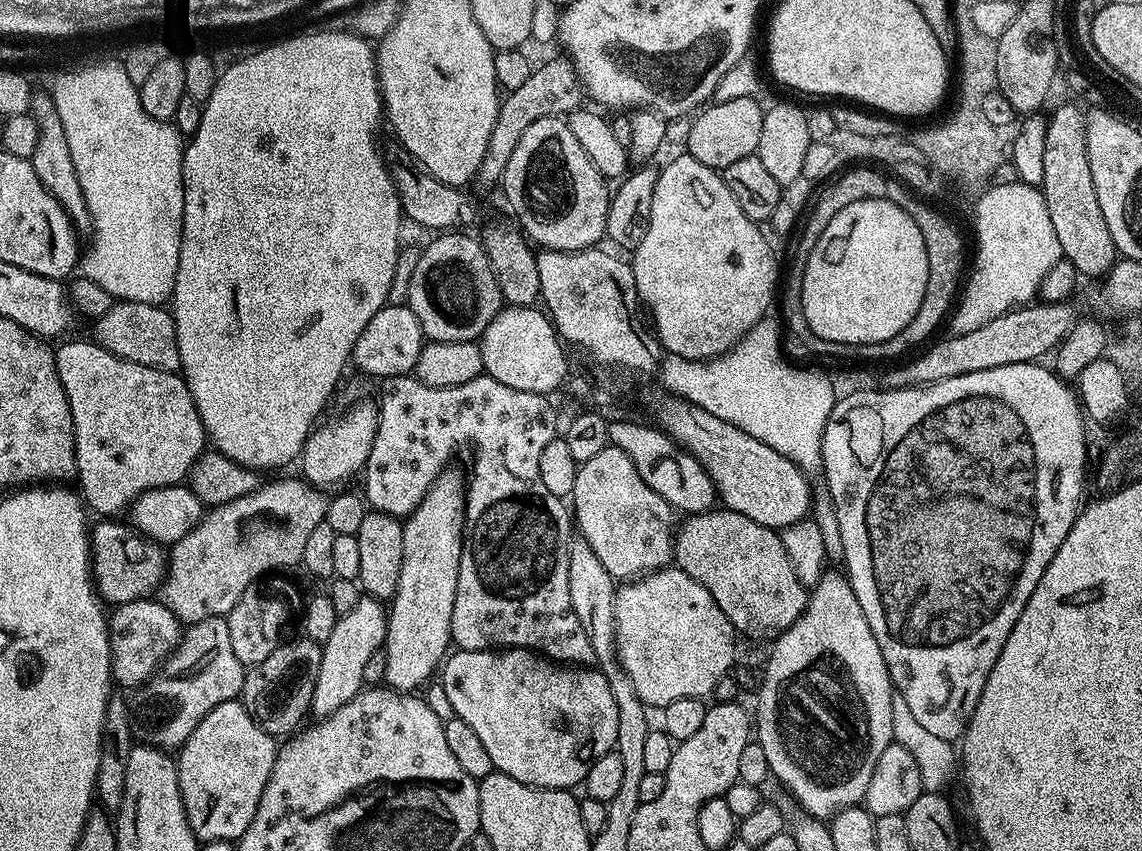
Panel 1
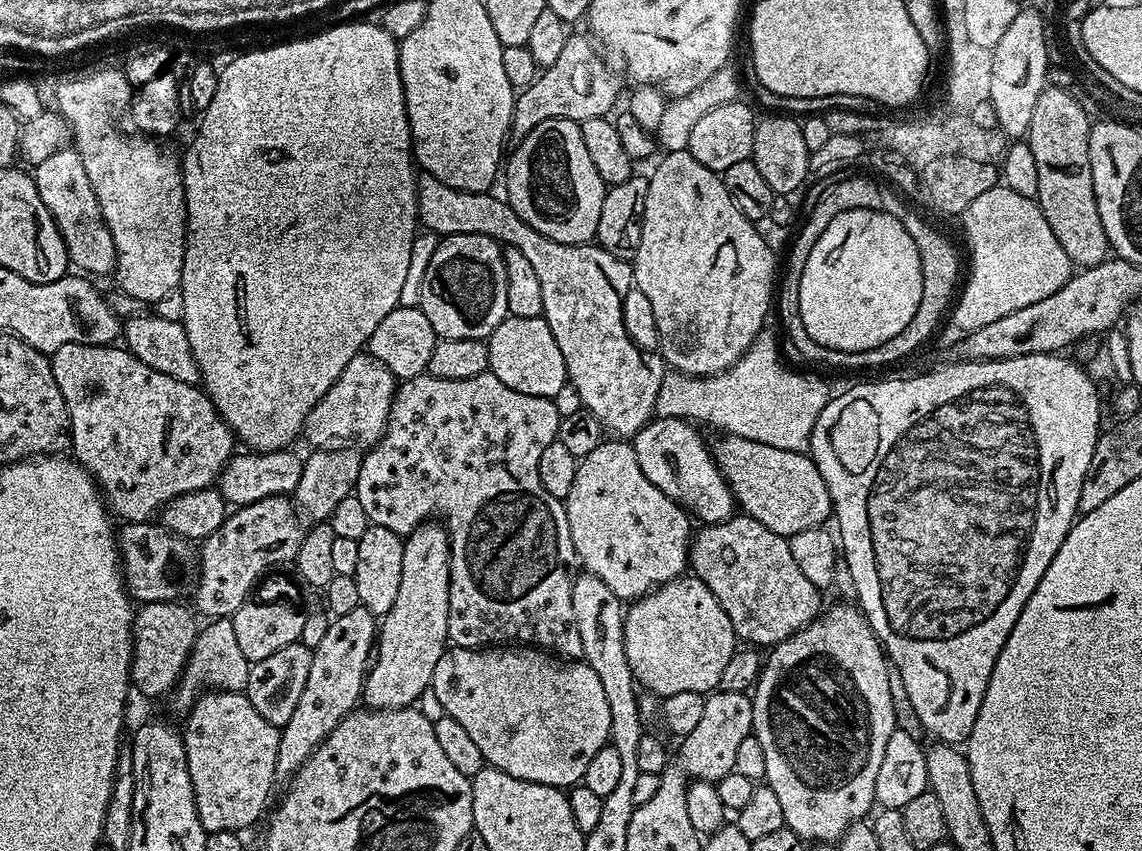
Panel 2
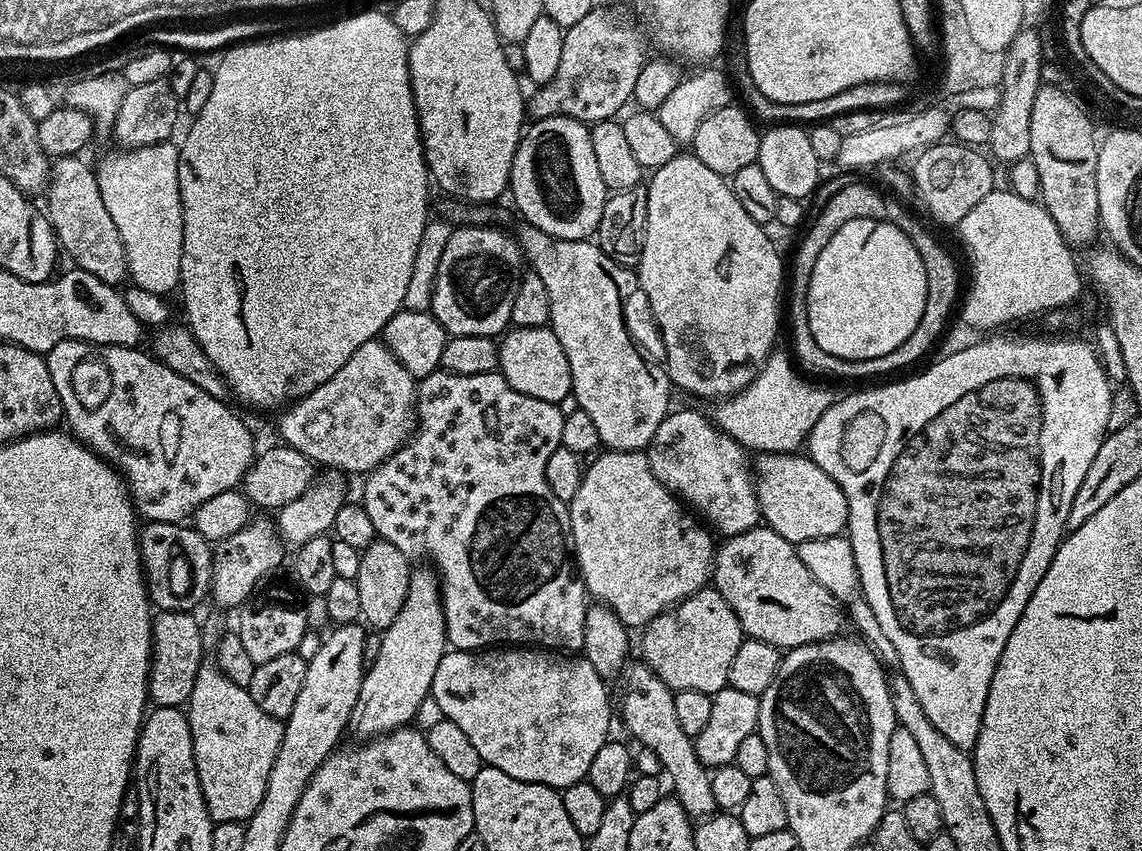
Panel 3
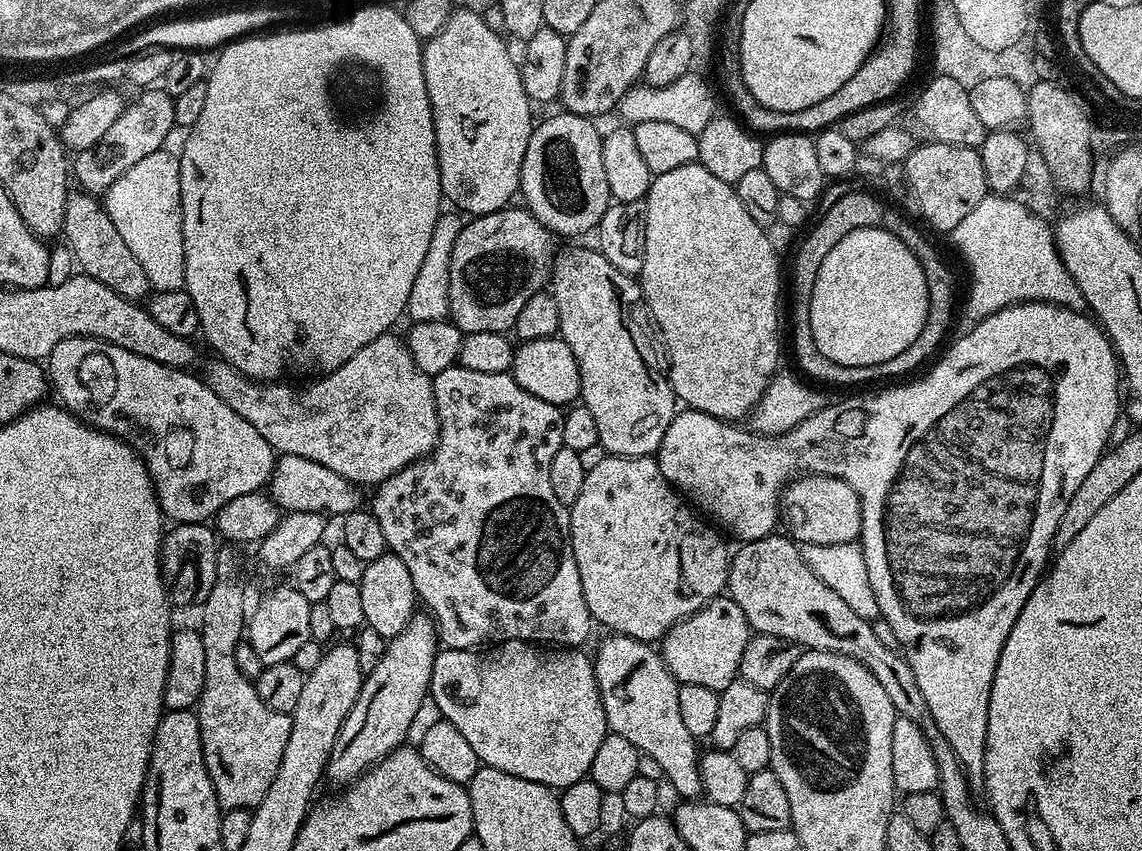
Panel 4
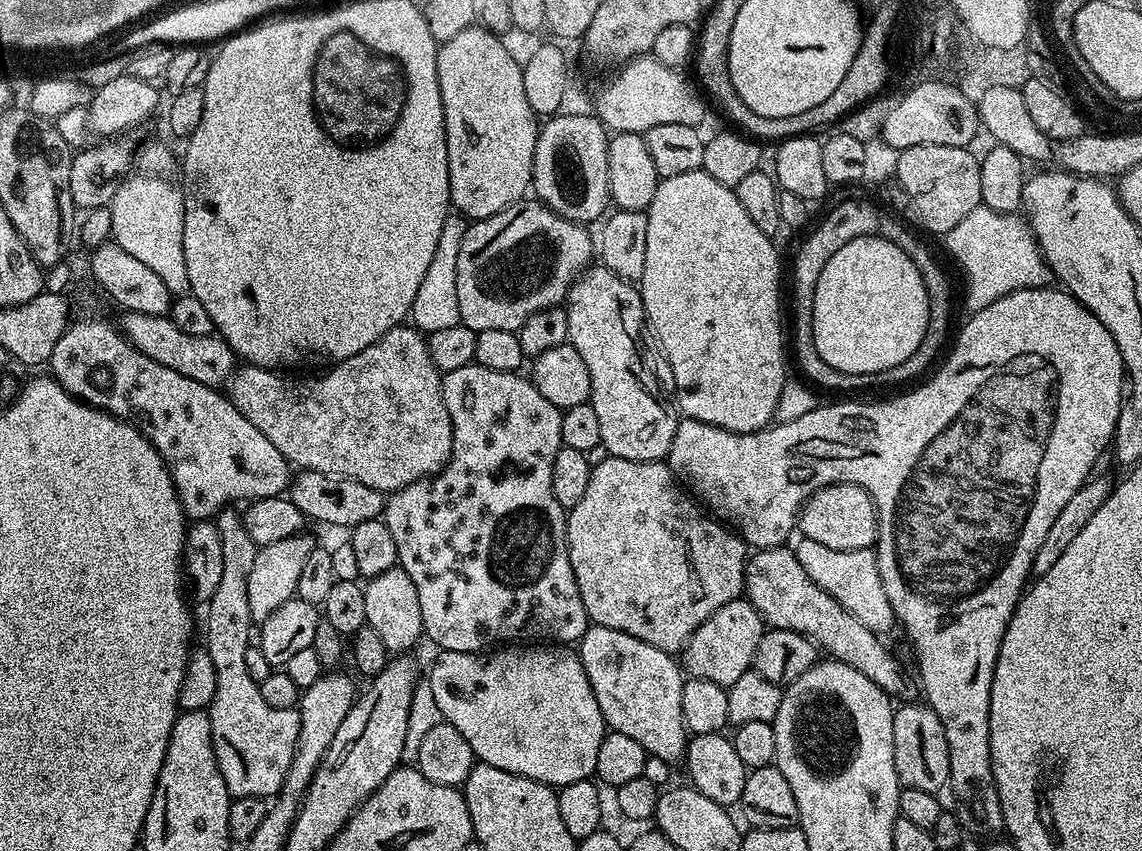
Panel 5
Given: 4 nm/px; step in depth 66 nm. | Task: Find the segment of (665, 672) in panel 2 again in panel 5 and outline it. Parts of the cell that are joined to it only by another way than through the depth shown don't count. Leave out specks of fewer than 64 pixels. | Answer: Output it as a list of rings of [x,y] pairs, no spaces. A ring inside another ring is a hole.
[[[747,598],[726,602],[706,622],[694,630],[692,639],[682,649],[682,668],[689,677],[706,678],[706,682],[718,682],[718,686],[730,687],[742,674],[753,667],[759,640],[766,631],[766,623],[758,609]]]

